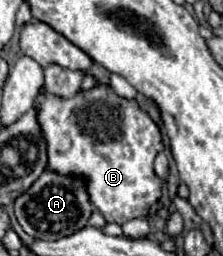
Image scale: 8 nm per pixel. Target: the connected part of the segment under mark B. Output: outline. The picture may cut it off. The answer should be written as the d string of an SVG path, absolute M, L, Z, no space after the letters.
M95 86L89 92L77 92L73 100L61 100L41 92L35 100L35 108L39 110L41 130L47 138L51 170L85 176L93 206L101 210L107 222L125 224L127 220L149 214L151 206L161 198L161 180L153 172L153 158L159 150L163 150L163 140L155 122L137 106L137 102L117 96L111 86Z

